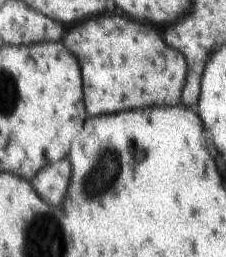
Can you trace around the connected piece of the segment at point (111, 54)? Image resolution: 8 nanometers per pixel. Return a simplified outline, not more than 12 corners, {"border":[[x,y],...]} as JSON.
{"border":[[149,24],[65,30],[88,117],[181,102],[187,61]]}

